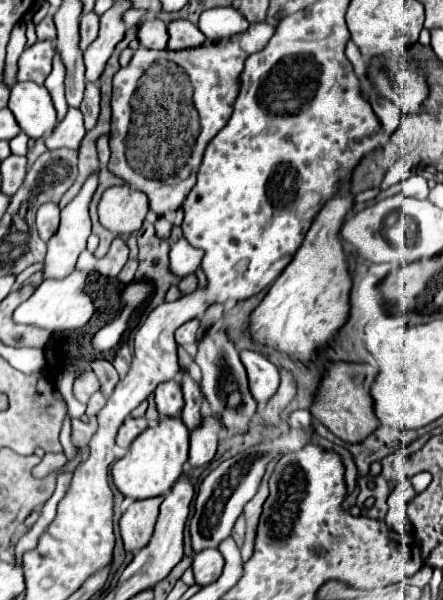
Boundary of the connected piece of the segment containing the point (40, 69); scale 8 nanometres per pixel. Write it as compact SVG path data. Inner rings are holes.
M37 41L35 45L25 47L17 63L17 81L35 81L43 85L43 81L51 73L53 55L55 49L51 41Z

